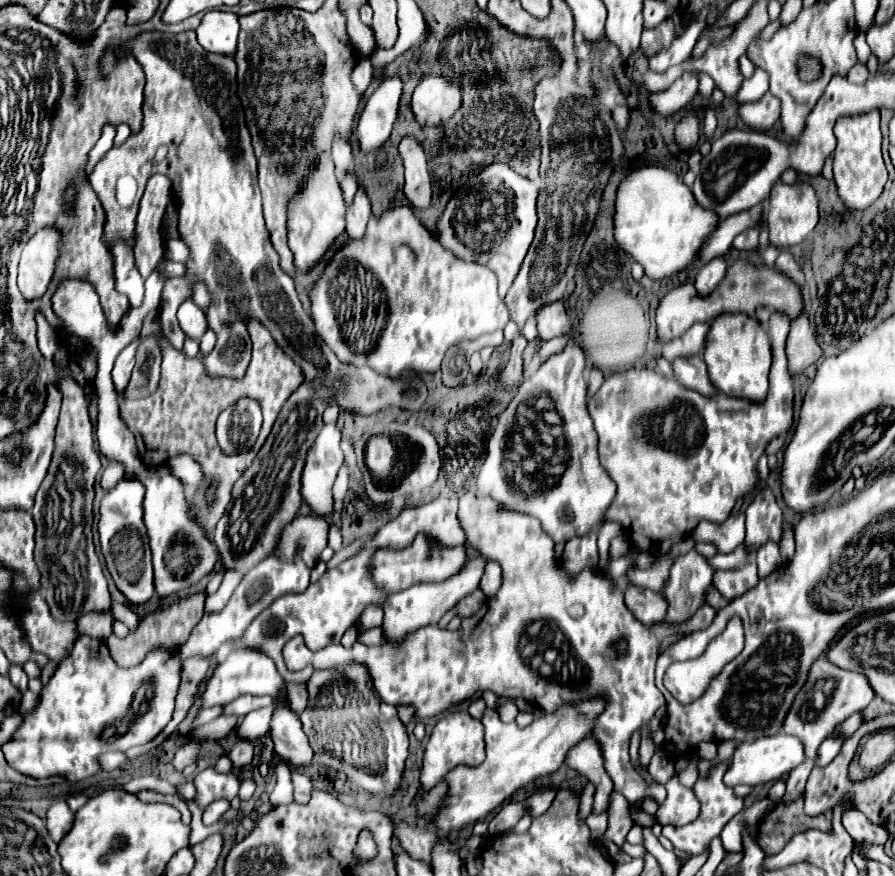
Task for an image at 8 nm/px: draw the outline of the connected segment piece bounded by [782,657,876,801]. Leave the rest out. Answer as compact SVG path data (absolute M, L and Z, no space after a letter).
M820 657L808 675L806 685L800 689L800 693L796 695L796 701L784 721L784 733L794 735L796 739L800 739L800 743L804 743L806 747L806 765L800 765L793 769L786 782L786 792L784 801L792 801L800 795L804 795L807 779L814 767L814 757L816 757L816 749L818 745L826 739L826 735L834 729L834 725L842 723L844 719L848 719L852 713L862 711L864 707L868 707L868 703L872 701L876 693L872 693L872 687L868 683L868 679L860 673L854 671L844 671L840 667L836 667L834 663L828 663L828 659Z

